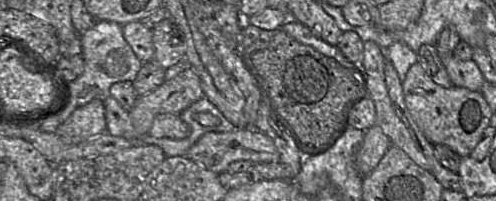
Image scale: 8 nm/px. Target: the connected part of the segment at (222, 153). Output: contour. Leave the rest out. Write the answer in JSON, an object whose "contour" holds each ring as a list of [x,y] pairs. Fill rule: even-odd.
{"contour":[[[254,128],[235,129],[231,132],[207,132],[187,151],[187,157],[205,169],[221,174],[236,161],[278,163],[278,154],[272,140]]]}

